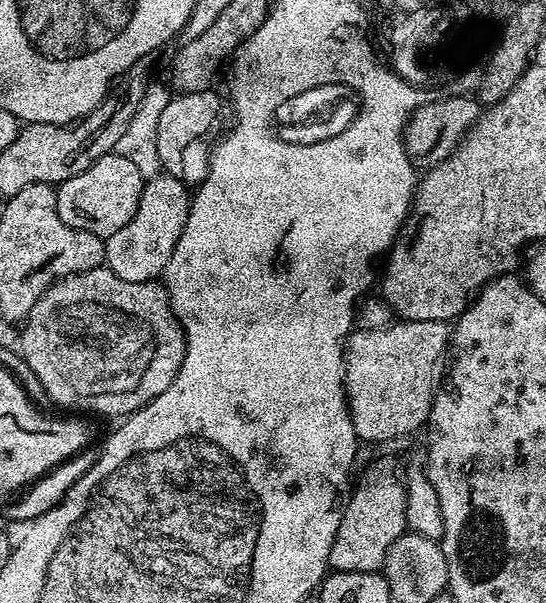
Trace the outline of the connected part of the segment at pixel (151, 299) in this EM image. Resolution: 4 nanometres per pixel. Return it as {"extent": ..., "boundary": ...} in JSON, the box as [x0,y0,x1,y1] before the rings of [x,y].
{"extent":[17,264,186,416],"boundary":[[[105,264],[51,284],[44,296],[36,300],[20,329],[22,335],[18,338],[17,349],[39,377],[51,403],[59,402],[74,410],[91,410],[94,414],[129,416],[142,409],[176,380],[186,351],[186,334],[172,312],[165,285],[158,280],[120,280]]]}

